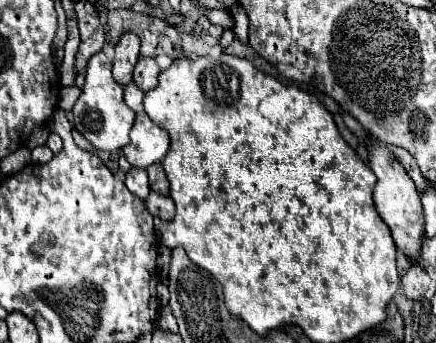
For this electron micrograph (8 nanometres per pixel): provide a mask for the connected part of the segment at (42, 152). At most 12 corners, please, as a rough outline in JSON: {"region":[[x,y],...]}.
{"region":[[46,145],[32,149],[32,161],[44,165],[54,153]]}

